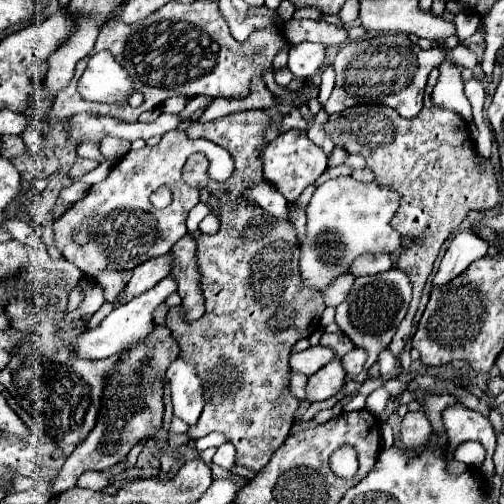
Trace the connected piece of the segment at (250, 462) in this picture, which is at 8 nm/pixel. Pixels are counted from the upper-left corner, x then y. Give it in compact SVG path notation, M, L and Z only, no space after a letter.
M245 110L245 112L235 112L235 114L223 116L223 118L217 118L217 120L213 120L213 122L205 122L205 124L193 122L193 124L191 124L189 136L191 136L191 138L205 138L205 140L211 140L211 142L215 142L215 144L227 148L229 154L231 154L231 158L235 160L235 170L232 176L224 182L212 180L206 173L209 162L202 153L191 155L183 167L182 177L189 186L197 189L205 188L221 200L221 228L219 228L217 234L197 240L197 268L199 268L199 272L201 272L201 290L203 290L203 298L205 298L205 314L203 314L199 320L195 320L195 322L185 322L185 320L181 320L179 308L173 308L173 310L167 314L167 328L173 332L173 338L179 342L179 348L181 348L181 354L179 354L179 356L193 362L193 366L195 366L199 378L203 380L203 390L205 390L205 394L207 394L207 406L203 408L203 414L201 414L199 422L197 422L195 426L189 426L189 432L187 432L189 438L197 440L197 438L203 438L203 436L207 436L207 434L211 434L211 432L221 432L221 434L237 448L235 464L245 466L245 468L249 468L249 470L253 470L253 472L259 472L259 470L269 462L271 454L275 454L275 450L277 450L277 448L285 442L285 438L289 436L289 430L291 430L291 426L293 426L293 414L295 414L295 410L297 410L297 406L299 406L299 400L293 398L291 392L289 392L289 388L287 388L287 380L289 380L289 352L291 352L291 346L293 346L297 340L309 338L309 336L319 328L319 320L321 320L321 314L323 314L323 310L325 310L325 304L323 304L321 294L319 294L317 290L313 290L313 288L309 288L309 286L303 284L303 278L301 278L301 272L299 272L299 254L301 254L301 252L299 252L299 242L297 242L295 228L293 228L291 220L289 220L289 218L281 220L281 218L277 218L277 216L271 216L267 210L261 210L261 208L251 206L251 204L247 204L247 202L239 202L239 192L243 192L243 190L245 190L247 186L251 186L251 184L257 184L257 182L262 182L264 180L263 172L261 172L261 162L259 162L259 154L261 154L261 150L263 150L263 144L267 144L267 142L263 140L263 130L265 130L267 126L269 126L269 116L267 116L263 110Z

